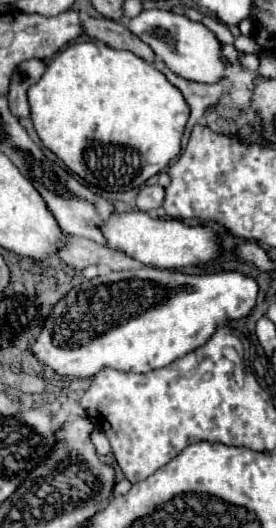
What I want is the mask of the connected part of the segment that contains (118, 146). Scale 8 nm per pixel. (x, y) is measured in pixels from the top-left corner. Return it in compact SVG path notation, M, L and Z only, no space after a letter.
M95 41L69 45L47 65L45 75L29 89L31 121L41 143L71 171L105 191L129 191L163 171L181 151L189 105L161 71L131 51L117 51Z

